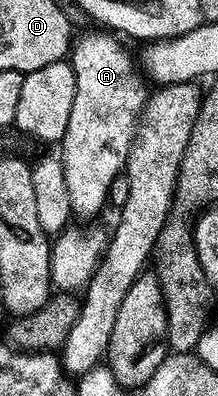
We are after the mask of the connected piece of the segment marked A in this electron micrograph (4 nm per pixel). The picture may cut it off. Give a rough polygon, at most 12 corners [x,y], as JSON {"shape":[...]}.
{"shape":[[111,32],[79,34],[58,145],[77,218],[108,205],[149,82]]}

